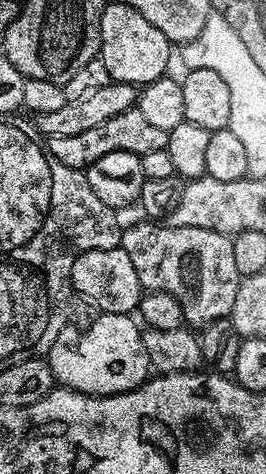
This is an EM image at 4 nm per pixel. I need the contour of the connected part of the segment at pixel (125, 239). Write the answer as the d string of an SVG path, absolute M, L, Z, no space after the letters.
M153 220L137 222L134 226L126 225L121 231L121 249L131 256L131 264L135 264L135 272L139 276L142 291L158 290L167 292L179 300L183 308L183 316L190 327L200 328L220 318L228 318L235 304L235 292L239 292L239 284L243 275L235 268L235 252L230 235L211 232L211 228L179 228L158 224Z

